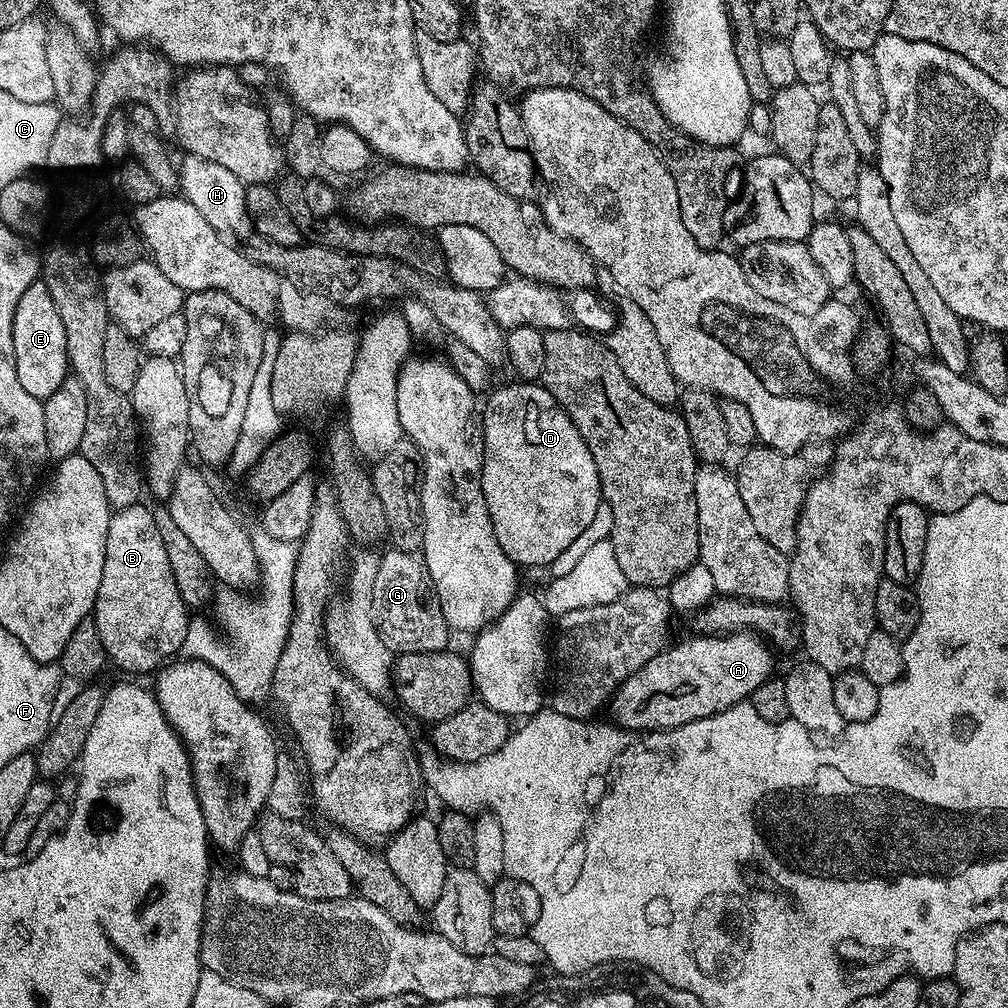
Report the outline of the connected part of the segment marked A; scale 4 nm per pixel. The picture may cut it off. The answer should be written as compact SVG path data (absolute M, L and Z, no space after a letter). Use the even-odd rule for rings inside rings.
M747 631L722 636L692 634L689 640L674 644L630 674L611 696L610 708L616 719L613 721L619 727L647 734L710 718L730 706L745 703L773 675L769 645Z

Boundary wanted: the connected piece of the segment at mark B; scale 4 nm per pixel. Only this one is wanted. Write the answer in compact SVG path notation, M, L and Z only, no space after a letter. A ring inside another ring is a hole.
M139 503L113 511L109 515L106 562L102 566L102 586L98 586L94 619L98 626L98 638L102 638L105 657L111 663L113 660L124 672L155 673L161 665L173 659L171 656L175 652L179 653L183 649L186 630L190 623L190 610L182 602L178 586L174 586L174 573L170 571L170 562L166 559L166 546L162 546L162 534L158 534L152 508L144 507L143 503Z

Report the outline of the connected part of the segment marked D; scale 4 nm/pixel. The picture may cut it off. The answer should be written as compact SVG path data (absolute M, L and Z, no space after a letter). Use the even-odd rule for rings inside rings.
M515 383L508 384L505 388L493 387L487 393L486 399L488 401L485 404L483 401L482 404L482 427L484 429L482 494L486 498L488 521L494 526L494 538L498 538L498 546L502 546L506 558L510 558L521 569L540 568L543 564L544 567L551 566L554 558L558 558L558 554L562 554L562 550L566 550L566 546L570 546L570 542L574 542L574 538L578 538L578 534L582 534L582 530L586 530L586 526L590 526L590 522L594 519L594 514L598 514L598 506L602 502L600 479L598 478L598 466L594 466L594 454L590 454L578 426L574 426L574 422L568 417L567 410L545 390L543 383Z

